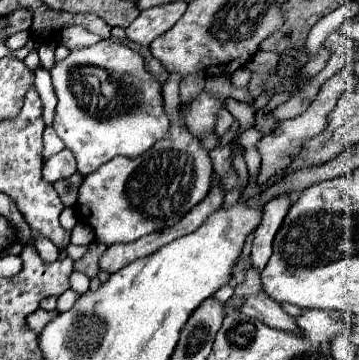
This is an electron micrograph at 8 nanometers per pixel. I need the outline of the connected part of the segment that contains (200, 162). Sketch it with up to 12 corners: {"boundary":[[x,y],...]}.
{"boundary":[[162,89],[166,139],[86,175],[78,215],[98,241],[172,227],[212,187],[210,151]]}

